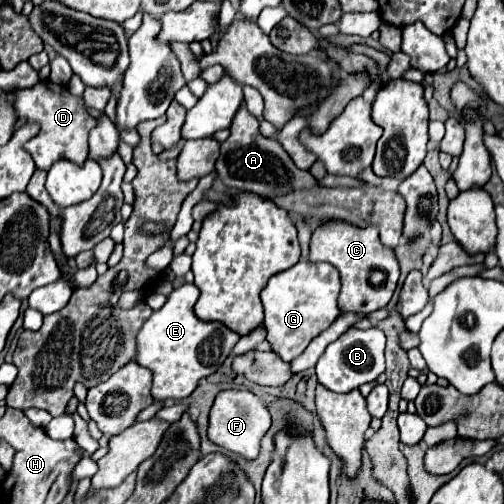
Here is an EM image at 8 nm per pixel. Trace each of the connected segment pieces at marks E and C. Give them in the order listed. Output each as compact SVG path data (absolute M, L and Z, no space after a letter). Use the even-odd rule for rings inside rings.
M193 283L175 287L161 309L145 321L137 335L137 357L135 361L153 371L153 399L185 399L193 393L199 379L209 377L233 351L239 337L235 331L227 331L221 323L203 323L193 311L199 299L199 289Z
M335 221L323 223L323 227L317 227L311 235L309 261L315 261L315 263L329 261L339 269L341 273L339 309L341 311L373 313L377 309L383 309L393 297L397 279L399 279L397 257L393 249L383 247L383 243L379 243L377 227L351 227L351 223L335 223ZM373 269L381 269L385 273L385 281L379 287L371 285L369 281L369 275Z

